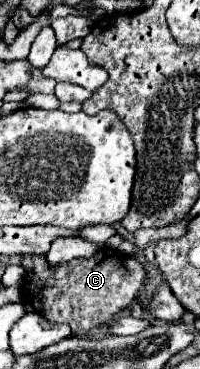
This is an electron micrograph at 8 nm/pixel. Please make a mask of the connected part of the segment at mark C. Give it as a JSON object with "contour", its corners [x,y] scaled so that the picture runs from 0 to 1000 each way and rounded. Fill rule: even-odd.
{"contour":[[[550,669],[490,675],[440,702],[370,702],[330,713],[340,734],[310,751],[270,740],[230,691],[110,691],[110,724],[130,734],[110,767],[110,821],[200,816],[190,848],[260,875],[350,881],[360,908],[430,908],[450,892],[560,870],[700,805],[740,762],[740,734],[690,702],[670,702],[670,691],[620,691]]]}

